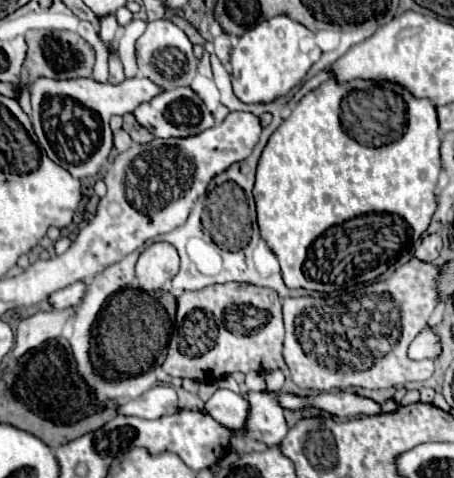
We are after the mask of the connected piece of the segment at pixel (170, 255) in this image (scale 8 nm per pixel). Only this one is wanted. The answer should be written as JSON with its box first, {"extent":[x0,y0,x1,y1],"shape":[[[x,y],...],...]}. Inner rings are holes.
{"extent":[135,242,179,290],"shape":[[[155,242],[145,248],[135,264],[135,276],[139,280],[139,288],[143,290],[159,290],[165,282],[169,282],[179,270],[179,254],[167,242]]]}

